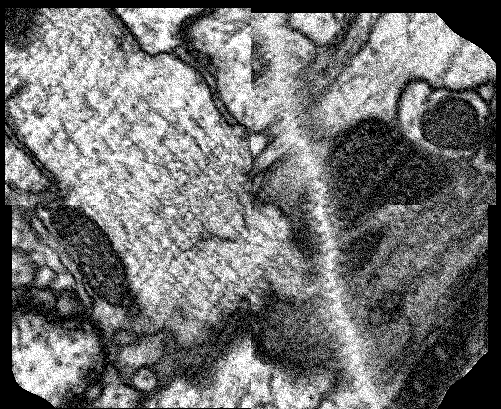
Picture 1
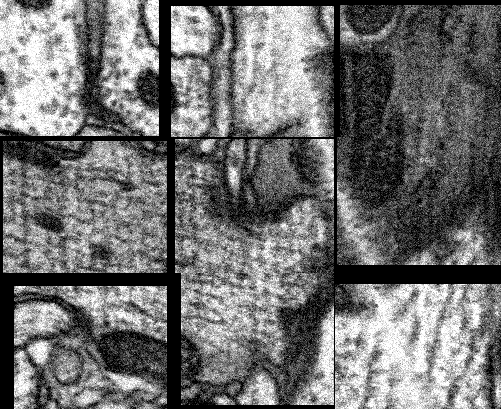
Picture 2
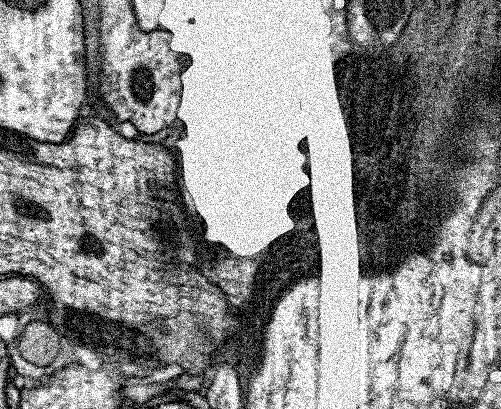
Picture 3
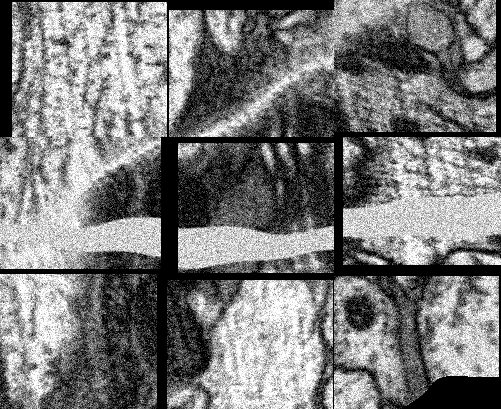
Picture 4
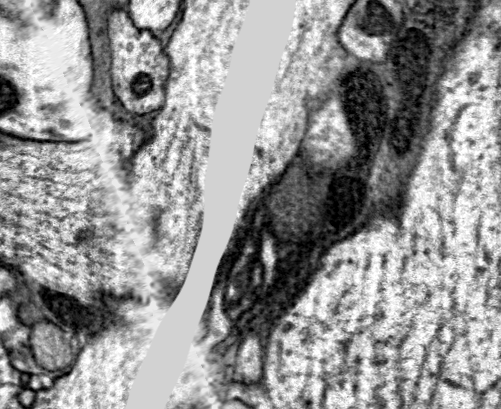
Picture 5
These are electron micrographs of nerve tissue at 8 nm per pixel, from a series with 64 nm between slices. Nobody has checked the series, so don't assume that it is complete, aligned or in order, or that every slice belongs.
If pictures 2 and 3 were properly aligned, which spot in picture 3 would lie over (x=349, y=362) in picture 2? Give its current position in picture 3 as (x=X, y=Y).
(x=316, y=354)

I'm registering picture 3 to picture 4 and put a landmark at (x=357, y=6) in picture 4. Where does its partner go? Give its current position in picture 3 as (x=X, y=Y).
(x=100, y=382)

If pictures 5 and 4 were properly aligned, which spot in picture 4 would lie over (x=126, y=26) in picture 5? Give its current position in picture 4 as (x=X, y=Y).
(x=380, y=374)

